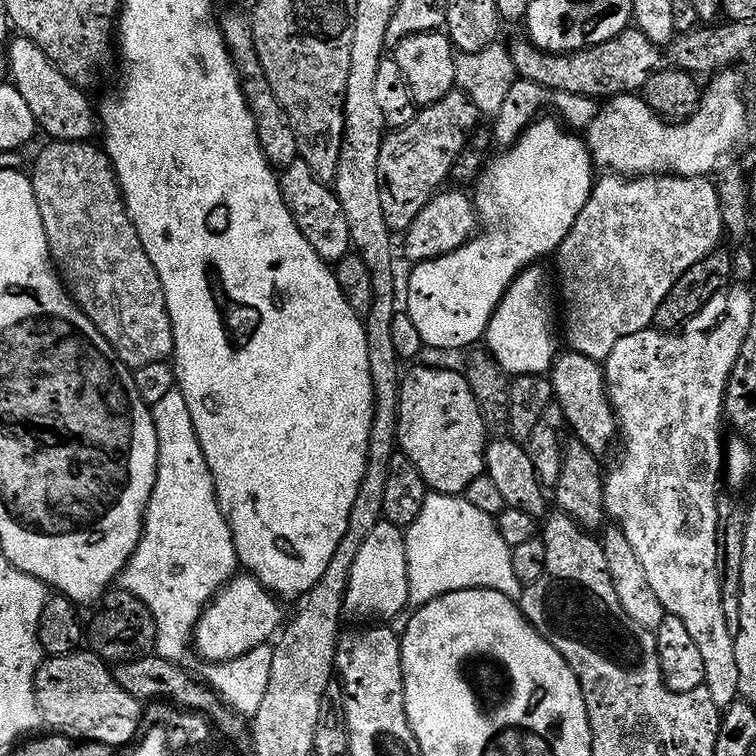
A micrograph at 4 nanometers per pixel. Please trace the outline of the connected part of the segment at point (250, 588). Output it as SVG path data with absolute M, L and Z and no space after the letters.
M236 574L229 579L201 614L194 637L194 648L200 651L200 656L205 662L223 664L225 661L246 655L254 648L267 645L271 636L276 631L279 633L285 623L284 612L280 609L281 601L255 576L243 575Z

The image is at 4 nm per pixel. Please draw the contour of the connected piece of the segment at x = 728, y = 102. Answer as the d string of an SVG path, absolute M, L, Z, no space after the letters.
M716 88L712 89L712 96L707 96L708 104L700 101L700 107L687 117L683 122L669 122L665 117L656 113L650 105L642 103L641 97L636 94L617 95L611 102L599 109L596 117L587 125L588 136L586 135L586 143L588 151L592 154L592 163L597 169L611 170L613 173L619 174L625 178L639 178L641 176L703 176L704 168L712 168L712 160L716 160L716 156L720 156L720 152L728 152L728 148L732 148L732 140L740 140L740 136L750 136L750 126L748 126L748 117L750 116L749 105L746 104L740 108L742 100L736 100L736 92L716 92Z

